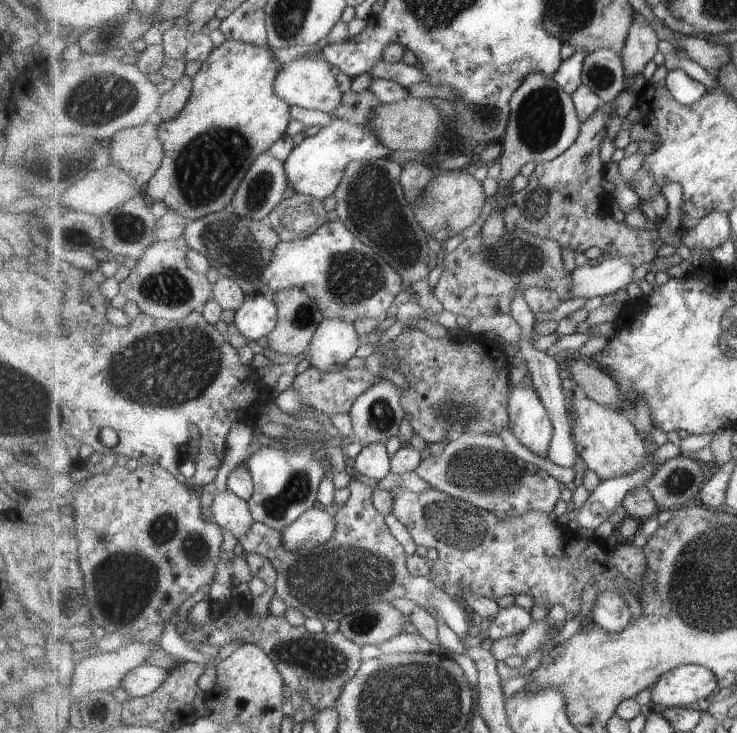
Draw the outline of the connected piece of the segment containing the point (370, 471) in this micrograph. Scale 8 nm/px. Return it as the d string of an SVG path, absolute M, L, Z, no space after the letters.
M371 444L365 446L359 452L354 462L354 470L359 477L383 480L389 472L392 472L391 457L387 454L385 444Z

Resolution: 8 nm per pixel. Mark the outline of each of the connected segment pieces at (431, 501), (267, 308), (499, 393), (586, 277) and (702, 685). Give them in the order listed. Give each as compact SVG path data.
M430 487L423 492L412 492L411 490L407 490L407 488L393 488L393 496L395 496L395 504L393 504L394 516L405 527L409 528L409 532L415 544L435 548L437 552L437 558L432 562L431 572L428 574L429 580L431 580L437 588L443 588L443 590L445 590L445 592L447 592L453 600L459 600L459 602L461 602L461 604L465 604L465 606L469 606L465 600L469 600L469 594L471 594L471 592L475 592L475 594L479 594L479 596L486 596L492 601L497 598L504 598L506 602L511 602L515 596L524 593L530 598L533 598L535 606L543 606L544 608L547 608L547 610L550 610L554 605L563 606L567 612L568 618L574 618L581 612L581 594L583 594L583 589L587 586L587 584L594 584L597 586L598 592L615 590L615 592L619 592L619 594L621 594L621 598L623 598L623 600L624 597L622 593L629 591L632 592L635 600L639 601L639 588L643 586L643 580L645 580L645 574L647 574L647 556L645 556L644 548L634 546L631 540L619 538L618 543L615 544L615 547L609 548L605 542L597 540L590 534L573 532L566 526L558 524L556 520L551 520L548 516L549 514L539 512L539 510L536 509L531 510L531 512L527 512L525 516L513 516L511 520L505 520L505 522L503 522L503 520L499 520L499 516L497 516L495 512L491 512L491 510L477 508L477 506L473 506L473 504L469 504L463 499L453 498L453 496L449 496L448 494L441 492L441 490L437 490L437 488L433 487Z
M252 292L246 296L245 302L235 311L233 323L235 327L250 340L261 340L277 328L279 309L270 296Z
M418 329L405 330L401 336L391 340L374 352L383 354L380 364L384 360L399 360L401 364L395 370L403 373L407 383L407 390L401 392L401 404L409 418L414 432L421 436L427 444L443 442L445 438L453 439L466 432L501 434L503 428L511 427L509 418L509 376L511 376L511 362L505 351L501 350L494 340L484 334L462 332L455 338L433 338Z
M603 255L595 266L588 262L572 271L573 298L595 298L614 294L635 278L637 268L625 258Z
M688 664L665 672L651 689L652 703L663 708L681 707L710 698L719 689L718 676L706 666Z

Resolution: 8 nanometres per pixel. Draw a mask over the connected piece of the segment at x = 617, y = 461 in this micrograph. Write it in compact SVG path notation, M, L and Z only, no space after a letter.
M579 391L571 394L571 400L575 404L575 416L577 416L574 441L578 454L586 463L586 468L594 470L602 482L625 476L629 472L633 474L650 459L648 444L637 432L632 416L616 411L612 406L597 404L595 400L591 400Z

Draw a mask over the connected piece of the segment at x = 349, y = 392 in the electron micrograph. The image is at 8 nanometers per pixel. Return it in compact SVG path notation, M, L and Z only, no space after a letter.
M309 366L308 369L294 378L292 385L293 388L297 388L297 392L301 394L305 404L309 404L311 408L316 408L317 411L335 416L335 414L349 415L355 400L361 398L363 392L371 390L381 380L383 380L383 377L379 376L379 374L373 374L373 372L364 368L343 369L341 372L325 374L325 372L317 370L317 368Z

